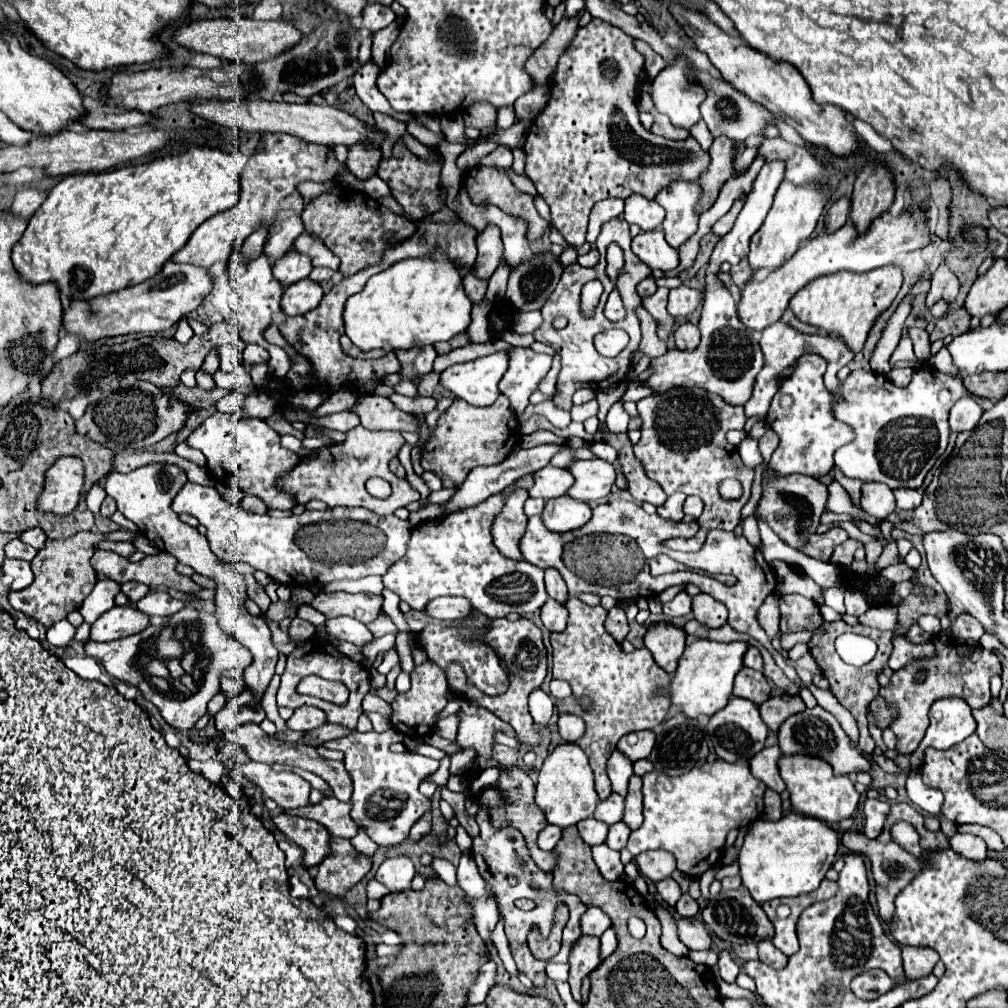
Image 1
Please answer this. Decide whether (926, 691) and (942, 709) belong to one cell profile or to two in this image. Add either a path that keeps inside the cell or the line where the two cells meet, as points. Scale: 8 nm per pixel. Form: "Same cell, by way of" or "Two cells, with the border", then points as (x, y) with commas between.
Two cells, with the border (921, 743), (930, 724), (928, 715), (930, 707), (937, 700), (952, 697), (963, 698), (972, 710)

